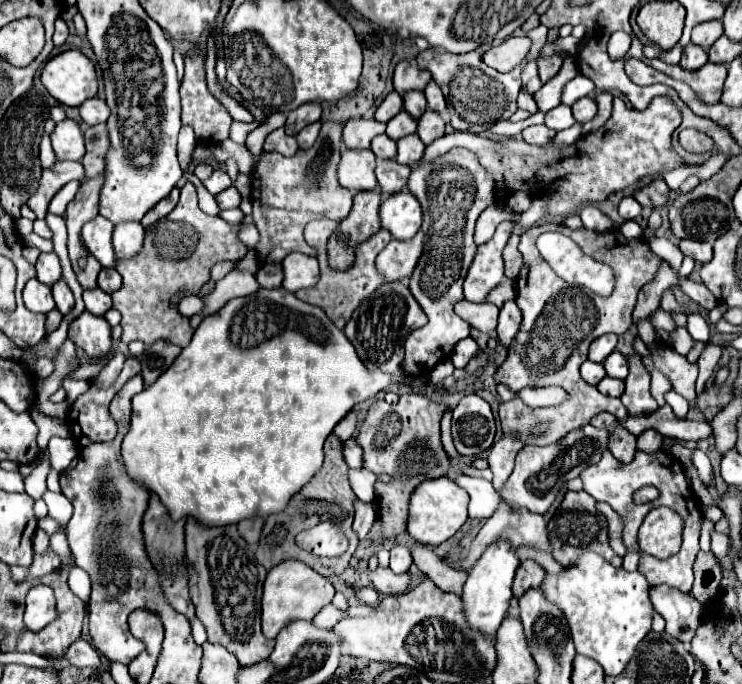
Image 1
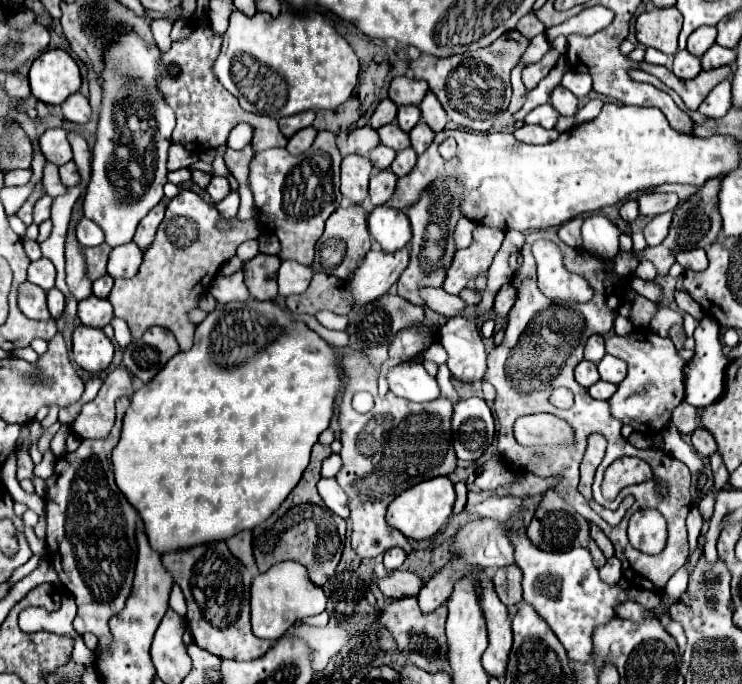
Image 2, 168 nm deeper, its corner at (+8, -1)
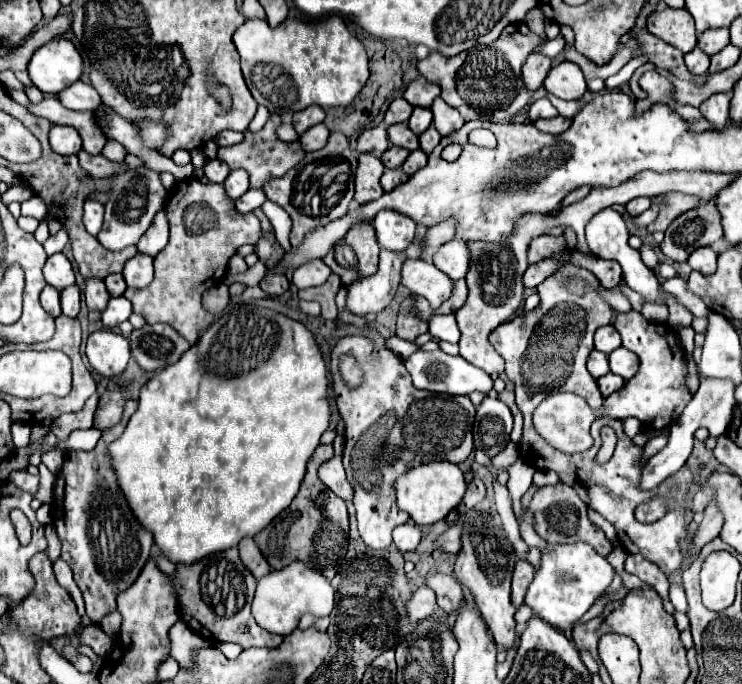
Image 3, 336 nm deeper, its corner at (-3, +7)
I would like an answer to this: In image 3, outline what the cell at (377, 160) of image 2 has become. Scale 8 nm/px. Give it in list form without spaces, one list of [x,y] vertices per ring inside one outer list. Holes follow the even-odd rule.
[[[389,146],[383,154],[381,154],[381,162],[387,166],[387,168],[399,168],[409,156],[409,150],[405,148],[399,148],[399,146]]]

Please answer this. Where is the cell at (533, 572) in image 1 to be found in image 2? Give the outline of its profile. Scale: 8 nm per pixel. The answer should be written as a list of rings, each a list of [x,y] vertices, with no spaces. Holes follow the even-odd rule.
[[[516,564],[500,568],[494,576],[494,586],[506,606],[522,602],[522,572]]]

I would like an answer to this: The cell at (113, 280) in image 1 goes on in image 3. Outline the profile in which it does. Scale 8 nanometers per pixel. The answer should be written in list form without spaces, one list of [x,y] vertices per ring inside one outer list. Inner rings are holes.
[[[109,274],[105,278],[105,286],[107,286],[107,292],[111,296],[121,296],[125,292],[125,288],[127,288],[127,284],[125,284],[125,280],[123,280],[121,274]]]

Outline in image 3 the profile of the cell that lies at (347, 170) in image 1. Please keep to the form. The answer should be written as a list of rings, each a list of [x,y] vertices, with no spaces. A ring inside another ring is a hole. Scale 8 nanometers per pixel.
[[[359,154],[359,166],[355,174],[355,200],[359,204],[373,202],[383,196],[379,178],[385,166],[375,154]]]

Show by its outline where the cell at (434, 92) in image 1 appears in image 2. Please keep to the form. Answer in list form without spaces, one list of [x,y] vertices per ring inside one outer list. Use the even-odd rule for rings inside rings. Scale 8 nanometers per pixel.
[[[432,92],[426,94],[426,98],[422,100],[422,104],[418,106],[420,112],[422,112],[422,120],[434,130],[434,132],[440,132],[446,128],[448,124],[448,118],[446,118],[446,112],[444,108],[440,106],[440,102],[436,100],[436,96]]]

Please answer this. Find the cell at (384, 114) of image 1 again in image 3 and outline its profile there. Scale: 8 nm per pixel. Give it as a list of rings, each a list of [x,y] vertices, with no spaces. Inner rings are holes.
[[[397,98],[391,102],[389,110],[385,112],[385,124],[391,126],[391,124],[399,124],[399,122],[407,122],[409,116],[413,112],[413,106],[407,104],[407,100],[403,98]]]

